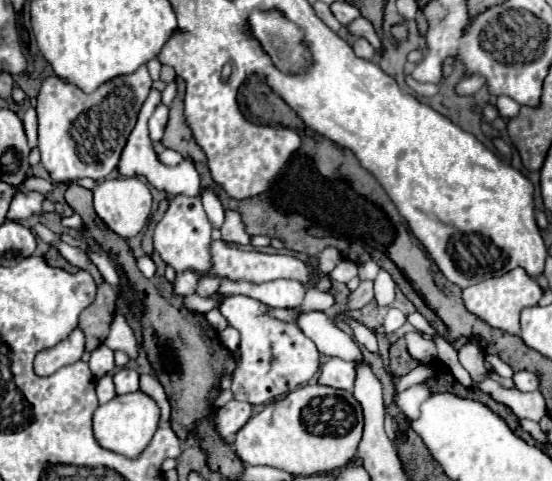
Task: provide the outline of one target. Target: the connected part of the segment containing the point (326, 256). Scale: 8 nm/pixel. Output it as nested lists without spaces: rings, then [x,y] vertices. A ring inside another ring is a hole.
[[[325,247],[319,255],[319,271],[329,273],[341,261],[341,253],[335,247]]]

